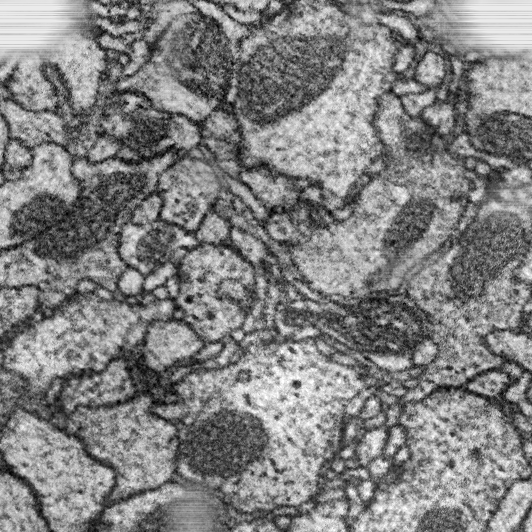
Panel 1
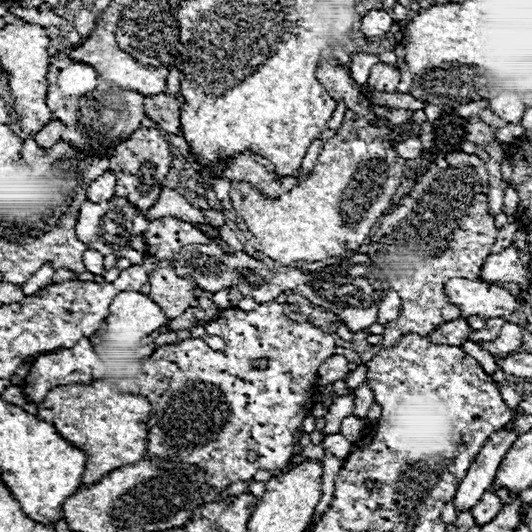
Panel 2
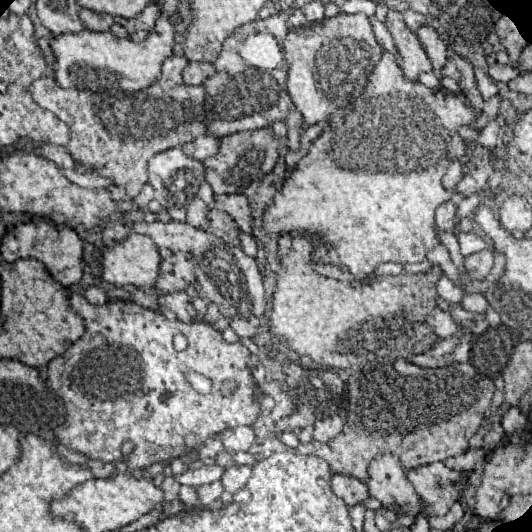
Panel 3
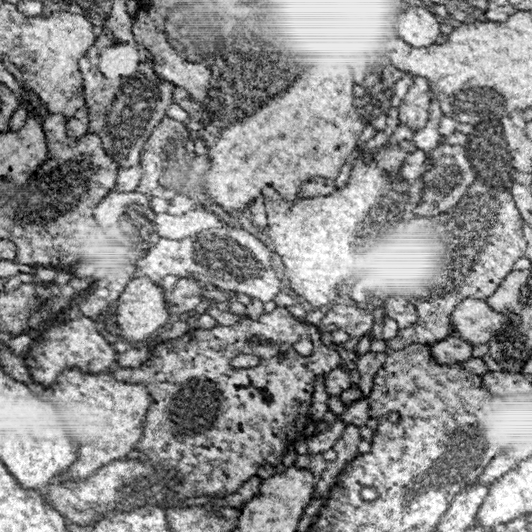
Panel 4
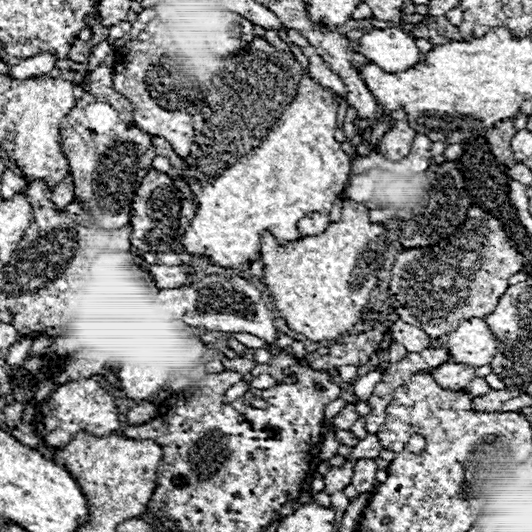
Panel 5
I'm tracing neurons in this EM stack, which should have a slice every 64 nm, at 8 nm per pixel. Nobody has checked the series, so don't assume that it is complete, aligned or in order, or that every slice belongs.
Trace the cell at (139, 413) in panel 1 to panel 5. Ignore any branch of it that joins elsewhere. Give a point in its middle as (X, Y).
(118, 476)

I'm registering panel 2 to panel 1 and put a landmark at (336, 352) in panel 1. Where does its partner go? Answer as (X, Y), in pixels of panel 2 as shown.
(304, 312)

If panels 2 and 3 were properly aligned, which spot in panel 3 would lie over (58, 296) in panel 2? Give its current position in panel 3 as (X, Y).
(99, 194)

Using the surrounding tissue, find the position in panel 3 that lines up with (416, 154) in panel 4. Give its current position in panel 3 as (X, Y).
(435, 309)

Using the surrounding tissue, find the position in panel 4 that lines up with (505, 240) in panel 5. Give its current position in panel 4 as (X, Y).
(507, 224)

